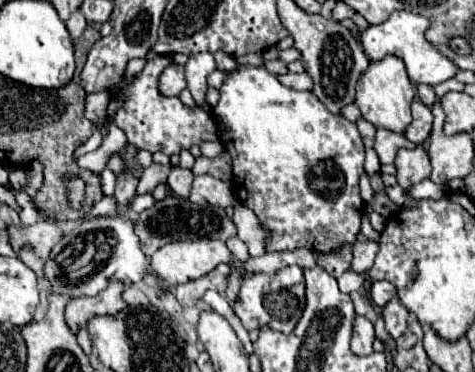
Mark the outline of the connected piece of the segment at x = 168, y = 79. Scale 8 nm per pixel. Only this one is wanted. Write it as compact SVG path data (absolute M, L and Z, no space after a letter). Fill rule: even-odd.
M177 63L167 65L159 77L159 91L163 95L179 95L183 89L185 89L183 65L177 65Z

